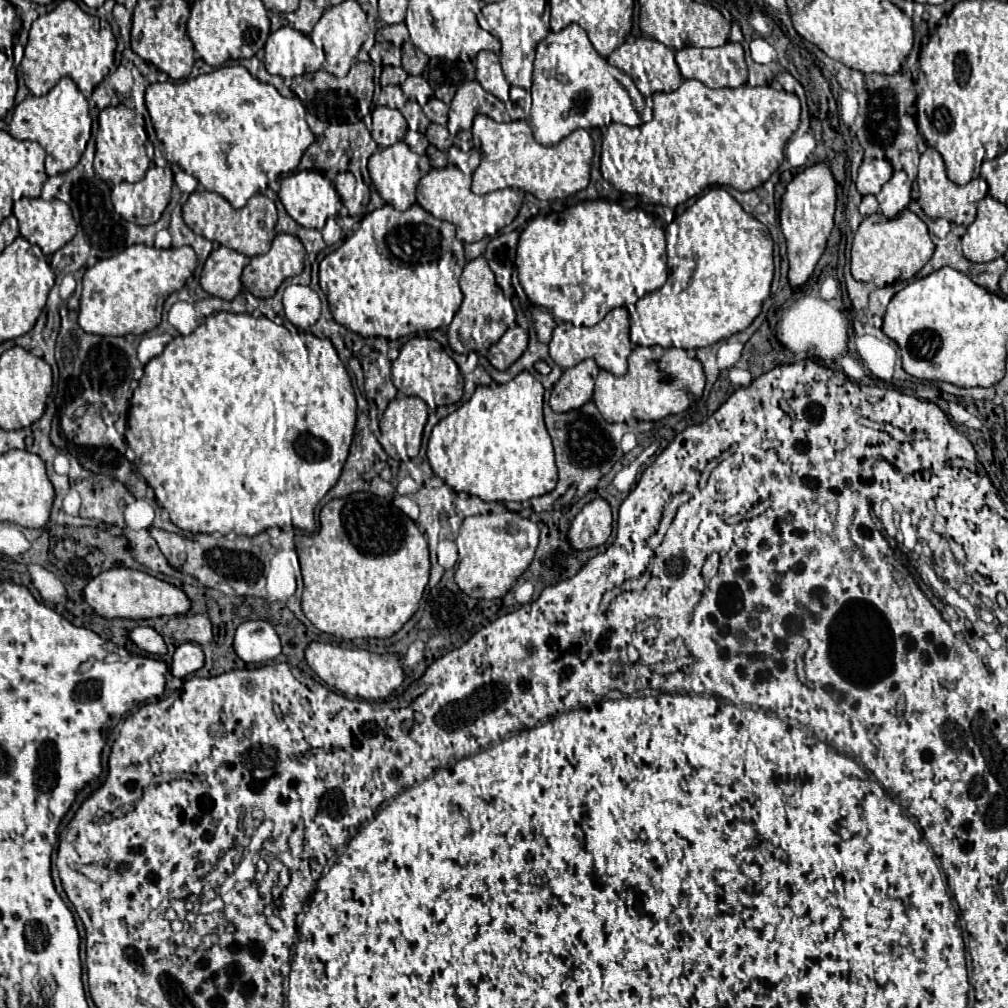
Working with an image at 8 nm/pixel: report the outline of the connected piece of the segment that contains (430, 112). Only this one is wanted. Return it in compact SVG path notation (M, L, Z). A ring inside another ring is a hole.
M432 97L422 109L430 122L439 125L447 124L450 107L449 105L442 103L441 100Z

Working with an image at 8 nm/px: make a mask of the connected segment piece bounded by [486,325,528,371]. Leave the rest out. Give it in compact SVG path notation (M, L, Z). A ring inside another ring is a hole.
M514 325L510 327L502 339L498 343L494 343L490 349L488 349L488 361L498 369L498 371L506 371L528 347L528 333Z

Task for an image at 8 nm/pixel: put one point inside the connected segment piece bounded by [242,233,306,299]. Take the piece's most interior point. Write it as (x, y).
(262, 276)

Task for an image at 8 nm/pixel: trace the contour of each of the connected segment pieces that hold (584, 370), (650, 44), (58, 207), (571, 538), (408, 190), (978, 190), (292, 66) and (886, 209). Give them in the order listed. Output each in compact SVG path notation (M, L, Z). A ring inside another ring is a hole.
M586 359L562 373L550 395L550 407L556 413L566 413L582 407L592 399L594 381L598 375L598 365L594 359Z
M638 37L634 41L626 41L624 45L620 45L610 53L608 63L624 71L628 77L632 77L632 81L646 99L658 91L676 91L682 85L682 75L674 61L674 53L666 45L650 37Z
M22 197L14 203L14 215L20 235L32 245L38 245L46 255L64 247L78 230L70 207L58 199L44 201Z
M596 497L572 519L566 539L576 551L594 549L606 543L612 533L612 509L606 499Z
M398 141L378 153L374 153L368 161L368 171L370 171L370 179L374 183L374 187L378 189L380 197L392 205L394 209L408 209L416 203L416 185L418 181L430 171L430 161L426 155L418 155L414 151L410 151L410 147L404 141Z
M928 147L924 151L924 155L920 157L920 167L918 167L918 179L916 181L918 181L918 187L920 187L918 203L920 203L922 211L928 217L932 217L932 219L942 217L942 219L946 219L950 223L956 223L956 225L970 225L976 219L976 205L978 205L978 201L988 195L988 185L980 177L972 179L964 187L952 183L946 177L942 155L934 147Z
M280 27L278 31L270 33L264 51L266 71L280 75L282 79L314 73L324 63L324 51L320 51L308 35L292 27Z
M896 171L892 175L892 179L888 183L882 185L880 193L878 193L878 203L880 209L886 217L896 217L902 209L906 209L908 201L910 201L910 189L912 189L912 181L906 177L904 171Z

